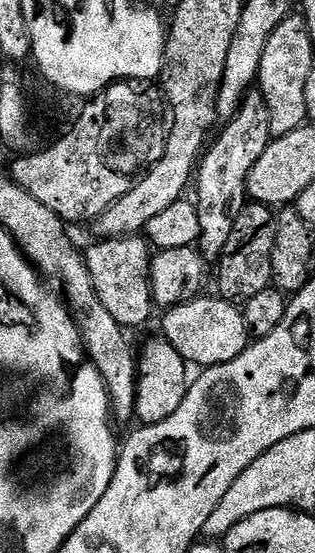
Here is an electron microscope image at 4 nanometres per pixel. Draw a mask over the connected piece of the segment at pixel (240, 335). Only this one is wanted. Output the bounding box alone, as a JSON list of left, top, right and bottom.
[161,296,252,368]

